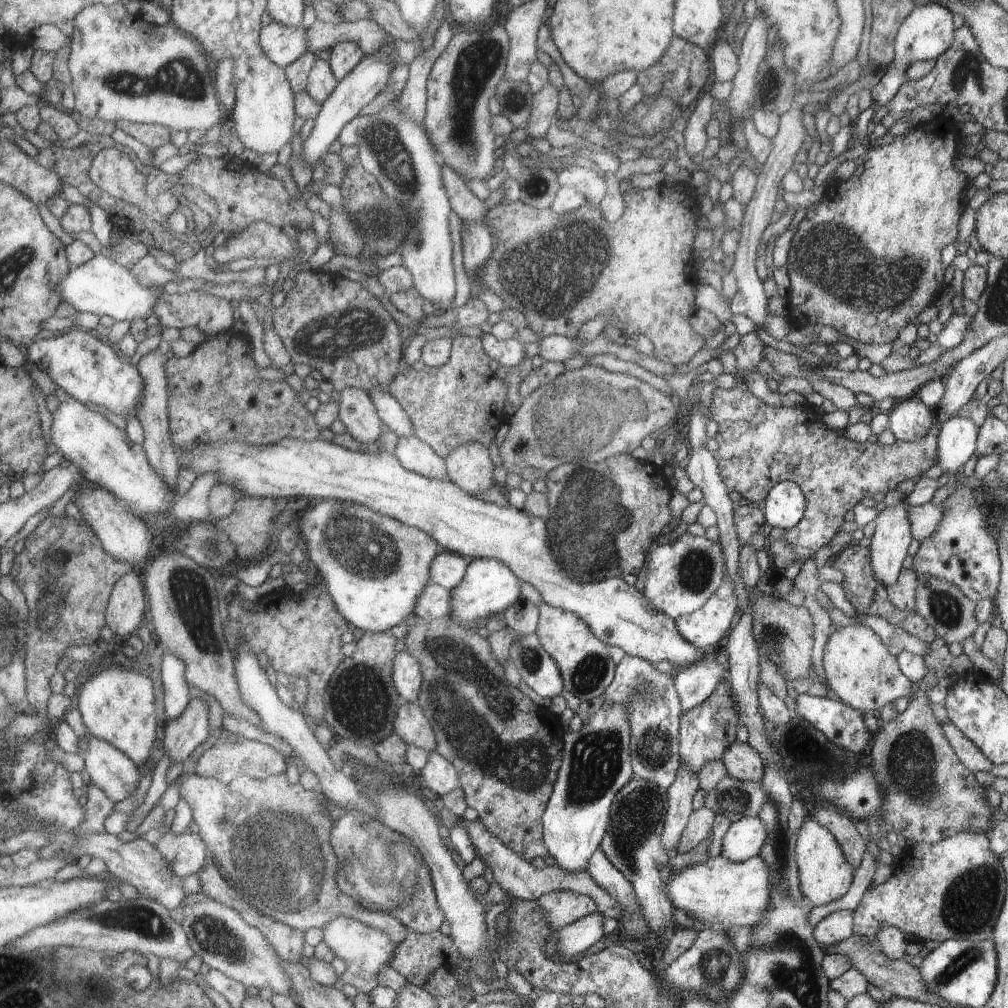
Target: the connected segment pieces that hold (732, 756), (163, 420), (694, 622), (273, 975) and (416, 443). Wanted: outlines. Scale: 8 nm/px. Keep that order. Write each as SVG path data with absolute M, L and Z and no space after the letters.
M740 741L726 750L721 761L725 764L727 774L741 781L758 783L766 770L759 751Z
M154 349L144 355L136 364L136 368L144 381L144 388L138 397L135 415L141 422L144 431L145 439L142 446L150 459L151 465L159 472L160 478L164 479L176 490L176 479L178 478L178 470L180 470L181 464L175 455L169 434L168 383L165 371L165 364L169 357L170 354L161 354L160 351Z
M726 568L726 576L718 592L702 608L675 619L675 626L696 647L716 646L732 628L732 618L738 605L739 594Z
M208 898L206 902L187 907L186 915L184 926L189 932L190 946L212 971L220 971L238 983L255 986L258 990L270 988L274 994L290 996L296 1002L290 977L274 947L257 928L251 927L238 911Z
M399 437L393 453L409 471L442 482L447 480L446 461L418 437Z

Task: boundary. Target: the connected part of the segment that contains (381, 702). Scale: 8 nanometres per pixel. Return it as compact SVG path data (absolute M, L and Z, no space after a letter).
M365 631L359 634L356 642L357 650L339 664L328 681L323 693L325 712L322 722L332 730L336 740L344 738L362 746L374 746L395 732L394 721L402 701L392 681L393 660L398 656L394 649L396 638L388 632Z

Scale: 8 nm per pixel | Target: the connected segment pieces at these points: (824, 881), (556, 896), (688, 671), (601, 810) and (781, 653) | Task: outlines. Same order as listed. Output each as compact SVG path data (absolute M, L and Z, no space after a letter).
M817 820L802 823L798 830L799 887L812 907L843 897L850 888L855 872L844 858L838 841Z
M552 891L538 898L547 914L547 925L556 934L566 925L597 912L596 903L586 895L572 891Z
M726 648L708 652L703 661L682 667L674 679L676 690L686 712L704 702L715 691L716 685L727 678L729 652Z
M613 703L598 710L577 732L564 735L562 766L543 814L550 862L562 870L575 873L584 871L590 864L610 822L610 809L616 793L634 780L628 720L627 707L623 703Z
M762 594L755 599L751 612L753 623L752 630L759 650L759 658L768 658L776 664L777 671L785 679L801 679L808 676L813 668L812 646L814 646L814 624L812 616L806 607L794 607L784 599L777 599L774 594L767 596Z

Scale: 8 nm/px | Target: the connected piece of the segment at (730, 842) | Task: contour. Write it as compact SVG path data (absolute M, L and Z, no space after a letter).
M757 816L741 818L726 831L720 855L730 862L744 862L760 854L767 838L766 824Z

